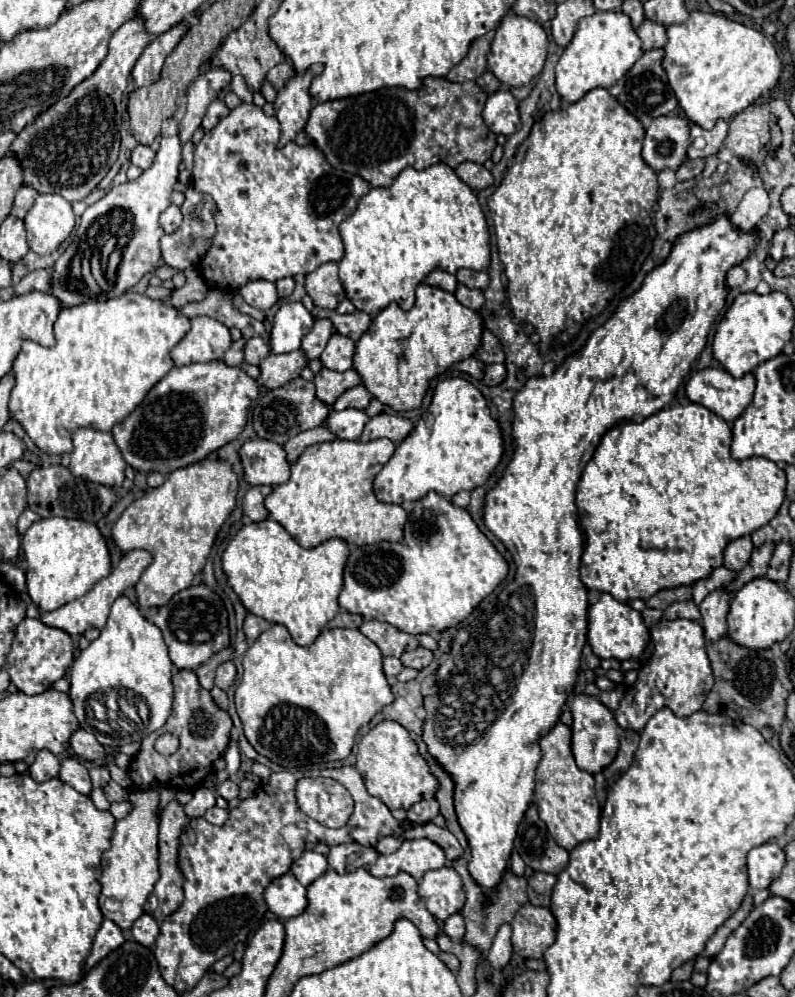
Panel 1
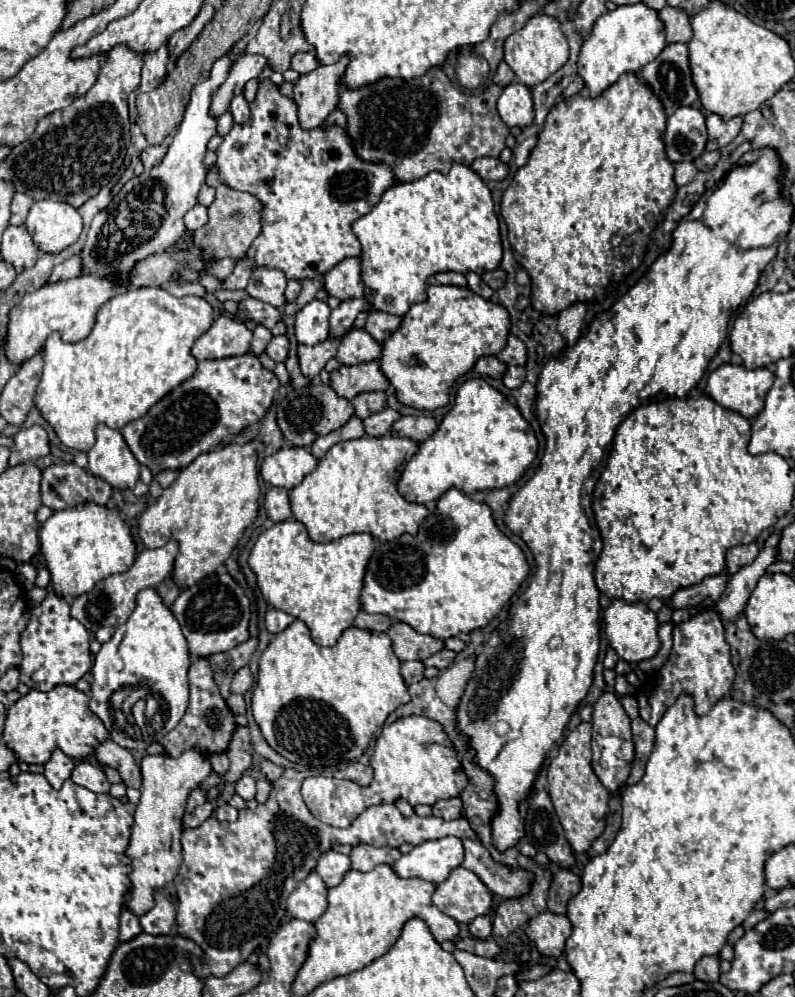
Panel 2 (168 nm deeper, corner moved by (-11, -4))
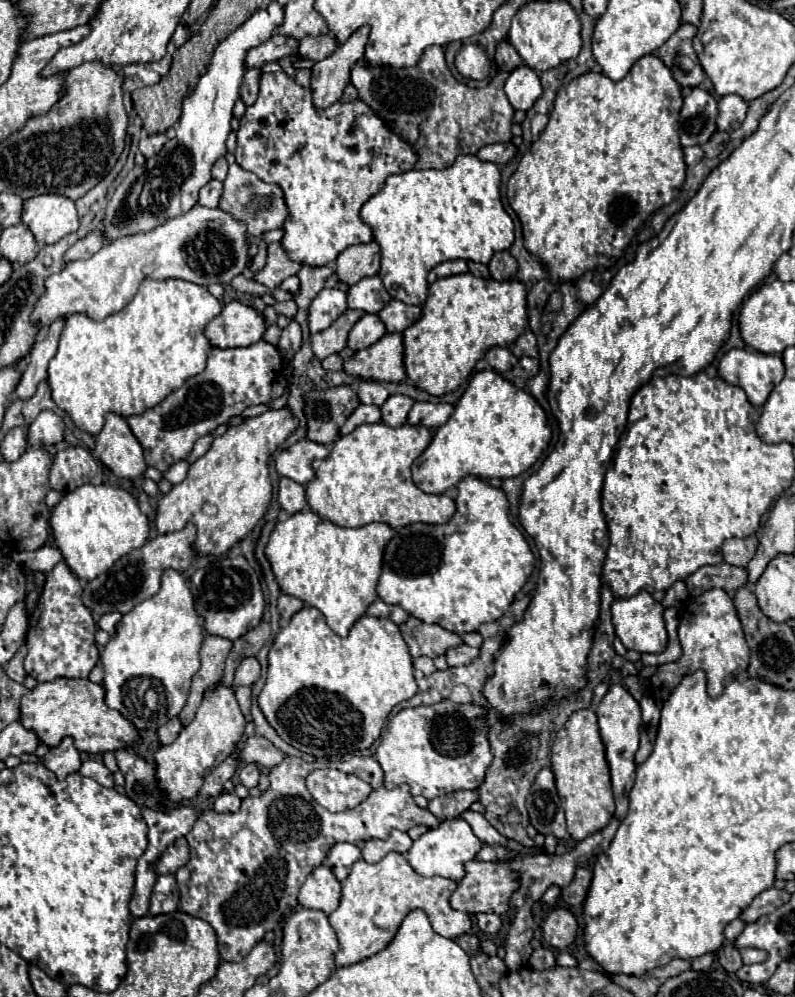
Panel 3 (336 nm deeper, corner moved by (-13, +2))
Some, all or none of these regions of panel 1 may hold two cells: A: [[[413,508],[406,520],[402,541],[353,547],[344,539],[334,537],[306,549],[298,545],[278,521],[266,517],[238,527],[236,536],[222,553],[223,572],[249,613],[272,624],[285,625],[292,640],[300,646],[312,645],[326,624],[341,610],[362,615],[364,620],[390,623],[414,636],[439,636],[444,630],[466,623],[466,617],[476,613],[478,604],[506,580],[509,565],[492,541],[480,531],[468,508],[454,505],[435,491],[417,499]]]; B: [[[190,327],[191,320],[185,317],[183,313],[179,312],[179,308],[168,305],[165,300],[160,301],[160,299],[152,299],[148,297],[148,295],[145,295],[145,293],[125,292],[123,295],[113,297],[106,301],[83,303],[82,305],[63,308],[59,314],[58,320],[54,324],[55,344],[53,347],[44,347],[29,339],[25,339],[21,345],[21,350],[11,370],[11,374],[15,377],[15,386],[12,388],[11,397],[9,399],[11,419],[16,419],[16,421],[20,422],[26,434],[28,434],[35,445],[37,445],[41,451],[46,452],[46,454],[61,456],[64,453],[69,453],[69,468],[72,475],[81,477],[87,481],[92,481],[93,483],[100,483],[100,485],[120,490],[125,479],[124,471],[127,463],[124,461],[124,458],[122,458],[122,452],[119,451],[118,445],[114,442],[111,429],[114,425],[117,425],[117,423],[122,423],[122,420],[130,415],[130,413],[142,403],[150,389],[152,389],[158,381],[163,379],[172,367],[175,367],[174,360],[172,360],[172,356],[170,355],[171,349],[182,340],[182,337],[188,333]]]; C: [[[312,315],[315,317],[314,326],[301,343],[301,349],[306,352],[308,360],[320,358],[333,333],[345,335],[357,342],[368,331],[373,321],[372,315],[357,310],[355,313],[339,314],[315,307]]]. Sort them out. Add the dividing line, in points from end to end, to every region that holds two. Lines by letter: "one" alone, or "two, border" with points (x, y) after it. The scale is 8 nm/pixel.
A: two, border (350, 547), (350, 552), (343, 568), (343, 584), (338, 595), (338, 603), (341, 609)
B: two, border (110, 432), (91, 426), (78, 427), (70, 435), (72, 449), (69, 453)
C: two, border (315, 318), (328, 318), (335, 331)

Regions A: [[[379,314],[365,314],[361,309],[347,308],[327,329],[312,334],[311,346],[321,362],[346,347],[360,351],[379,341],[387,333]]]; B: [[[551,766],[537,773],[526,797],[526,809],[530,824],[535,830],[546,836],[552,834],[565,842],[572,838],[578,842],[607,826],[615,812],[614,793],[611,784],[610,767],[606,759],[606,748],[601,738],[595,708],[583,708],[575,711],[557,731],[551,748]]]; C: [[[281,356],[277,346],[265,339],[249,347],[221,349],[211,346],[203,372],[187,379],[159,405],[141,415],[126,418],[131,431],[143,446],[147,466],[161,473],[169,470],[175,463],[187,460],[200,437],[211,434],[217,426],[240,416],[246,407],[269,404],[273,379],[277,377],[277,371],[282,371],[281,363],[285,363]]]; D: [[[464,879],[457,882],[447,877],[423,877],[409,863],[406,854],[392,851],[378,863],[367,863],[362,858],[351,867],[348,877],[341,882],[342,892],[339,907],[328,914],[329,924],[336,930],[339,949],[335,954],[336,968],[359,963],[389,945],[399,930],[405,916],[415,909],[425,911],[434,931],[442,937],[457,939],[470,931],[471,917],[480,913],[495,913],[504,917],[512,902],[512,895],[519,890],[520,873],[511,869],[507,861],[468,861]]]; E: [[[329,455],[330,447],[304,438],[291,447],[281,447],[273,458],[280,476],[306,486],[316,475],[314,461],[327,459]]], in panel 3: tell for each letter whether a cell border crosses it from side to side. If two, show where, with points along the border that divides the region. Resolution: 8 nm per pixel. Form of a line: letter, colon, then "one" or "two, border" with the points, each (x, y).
A: two, border (365, 314), (350, 329), (347, 336), (348, 345)
B: two, border (551, 766), (550, 769), (555, 781), (555, 788), (563, 809), (565, 827), (570, 837)
C: one
D: two, border (458, 882), (450, 895), (449, 903), (454, 908), (464, 910), (470, 914)
E: one

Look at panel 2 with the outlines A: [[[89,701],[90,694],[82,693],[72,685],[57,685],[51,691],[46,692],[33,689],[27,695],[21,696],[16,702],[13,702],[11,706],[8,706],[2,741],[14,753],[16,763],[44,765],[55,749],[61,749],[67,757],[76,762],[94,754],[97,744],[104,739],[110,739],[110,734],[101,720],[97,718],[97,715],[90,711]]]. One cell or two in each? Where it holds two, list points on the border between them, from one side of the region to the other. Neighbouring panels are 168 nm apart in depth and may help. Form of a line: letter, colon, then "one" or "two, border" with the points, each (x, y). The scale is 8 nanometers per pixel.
A: one

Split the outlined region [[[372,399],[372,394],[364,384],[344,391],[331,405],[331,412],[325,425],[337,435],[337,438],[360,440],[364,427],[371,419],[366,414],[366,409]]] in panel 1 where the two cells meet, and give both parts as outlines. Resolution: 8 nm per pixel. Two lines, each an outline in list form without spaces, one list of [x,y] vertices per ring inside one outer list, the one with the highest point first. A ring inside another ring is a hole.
[[[364,384],[357,385],[352,389],[348,389],[348,391],[344,391],[336,399],[336,402],[331,405],[331,410],[344,411],[344,409],[348,408],[366,410],[372,399],[372,394],[364,387]]]
[[[348,408],[344,411],[331,410],[325,423],[337,435],[346,440],[360,440],[364,427],[370,422],[366,410]]]

